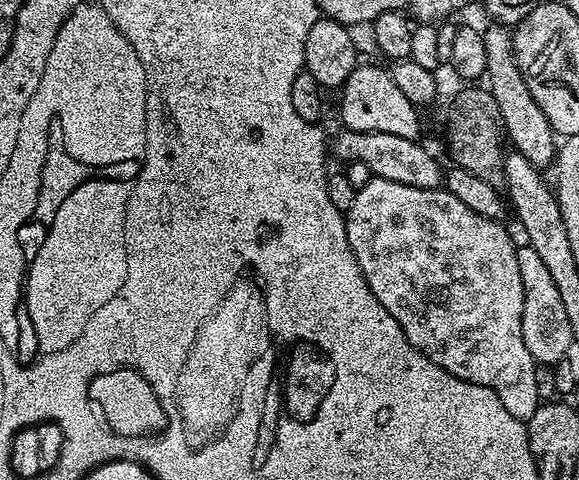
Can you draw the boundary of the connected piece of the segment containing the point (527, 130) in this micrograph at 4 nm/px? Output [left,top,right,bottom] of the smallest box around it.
[483,24,558,168]

